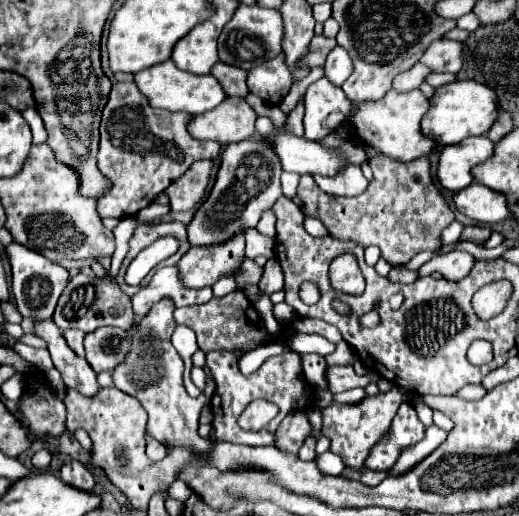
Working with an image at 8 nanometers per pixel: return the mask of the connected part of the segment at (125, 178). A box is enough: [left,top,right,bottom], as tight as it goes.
[97,82,219,218]

